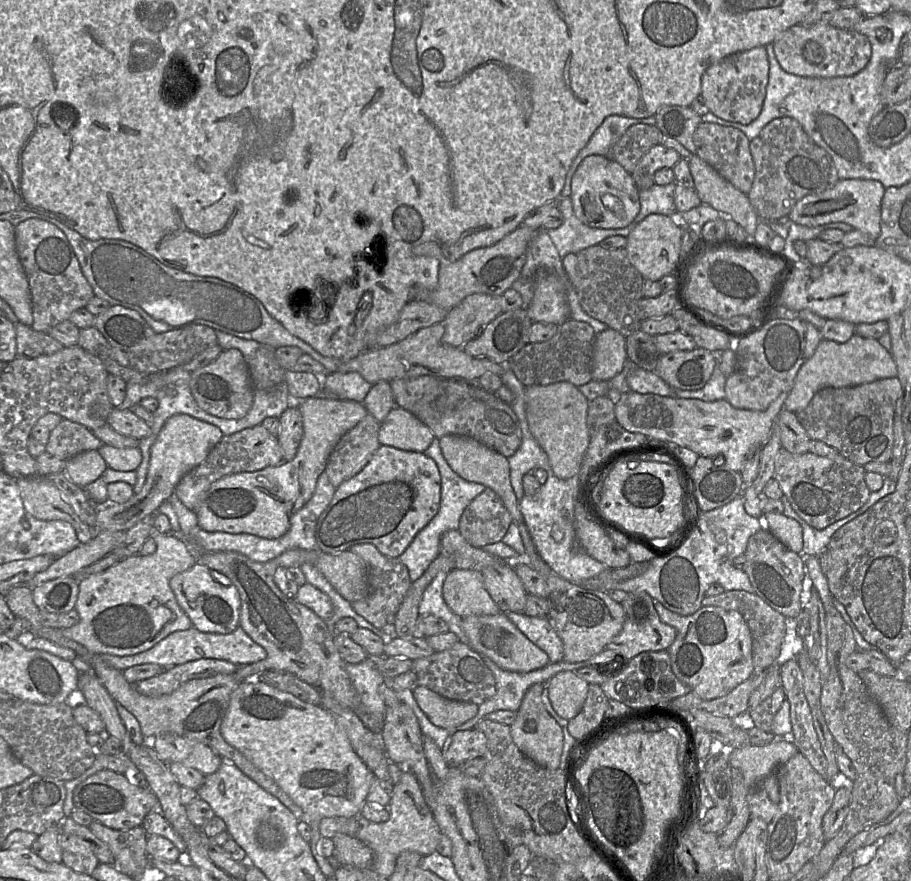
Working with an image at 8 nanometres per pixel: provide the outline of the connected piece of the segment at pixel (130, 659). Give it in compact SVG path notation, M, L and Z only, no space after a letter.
M240 625L229 634L201 632L194 626L191 626L187 630L175 631L169 634L149 650L135 655L116 656L102 654L100 656L111 667L124 671L127 668L141 664L158 664L166 669L203 658L226 660L238 666L245 666L264 660L267 657L267 652Z

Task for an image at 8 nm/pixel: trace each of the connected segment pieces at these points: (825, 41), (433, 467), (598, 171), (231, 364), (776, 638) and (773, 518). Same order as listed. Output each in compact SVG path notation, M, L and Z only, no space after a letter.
M796 24L772 42L781 68L790 74L810 78L848 77L863 70L871 59L872 48L867 35L831 24Z
M381 445L368 464L355 476L344 481L318 519L315 536L317 547L326 553L339 553L359 543L371 543L384 555L397 558L438 513L441 501L441 476L437 464L425 453L400 450Z
M590 155L582 161L572 178L570 197L576 217L593 228L624 228L640 211L639 189L631 174L603 155Z
M238 349L223 350L214 361L193 371L190 389L195 402L202 410L230 420L243 418L249 412L255 393L245 356Z
M744 590L724 591L716 596L706 595L702 600L702 605L717 606L725 610L734 610L741 613L752 636L755 673L764 673L767 668L777 663L785 635L785 617L781 613L771 608L755 593L749 593Z
M764 513L764 526L788 549L793 552L802 551L802 529L793 519L781 514Z

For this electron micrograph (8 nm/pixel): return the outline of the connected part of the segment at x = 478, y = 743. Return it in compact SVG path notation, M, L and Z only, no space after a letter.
M476 728L461 730L450 735L442 753L450 768L459 768L463 763L486 753L487 738Z

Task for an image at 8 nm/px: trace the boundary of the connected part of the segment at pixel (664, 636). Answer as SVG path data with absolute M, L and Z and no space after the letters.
M646 592L628 593L621 603L625 612L625 622L621 632L606 646L616 651L625 661L642 652L668 650L676 638L677 631L663 623L654 606L654 599Z

